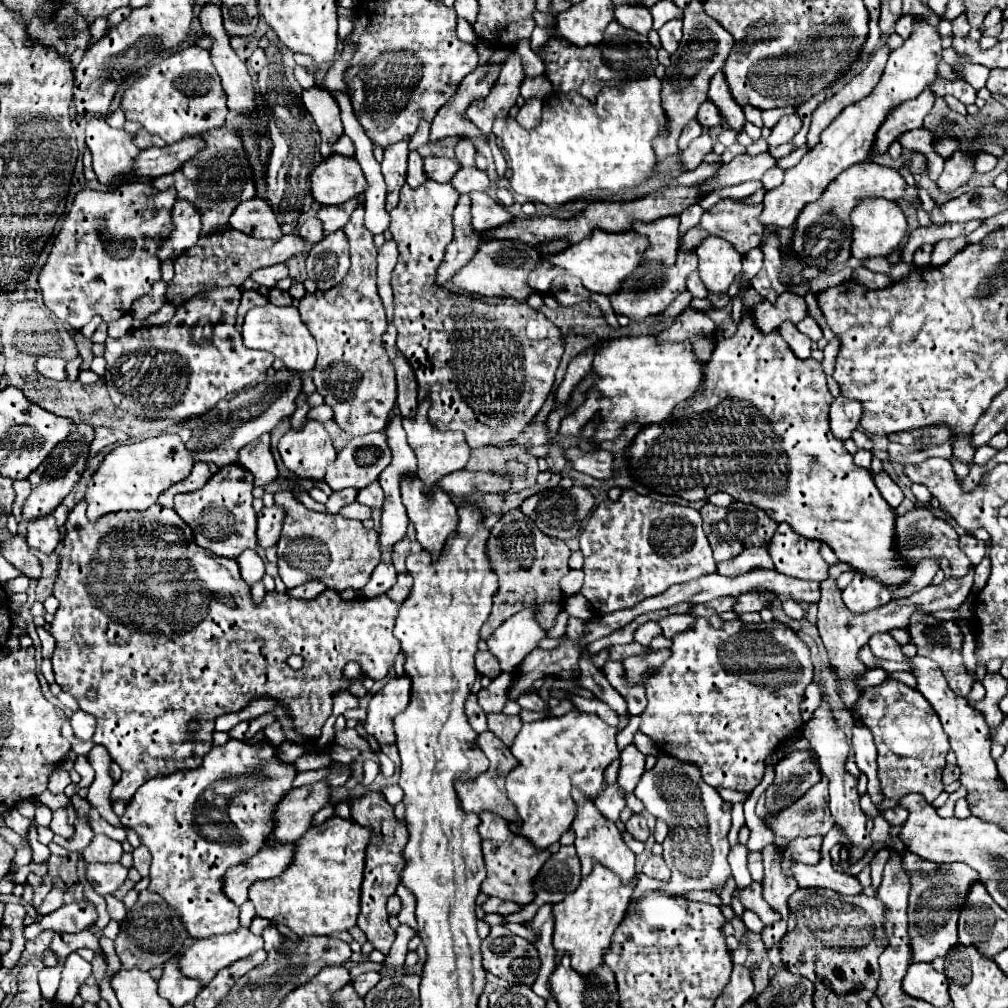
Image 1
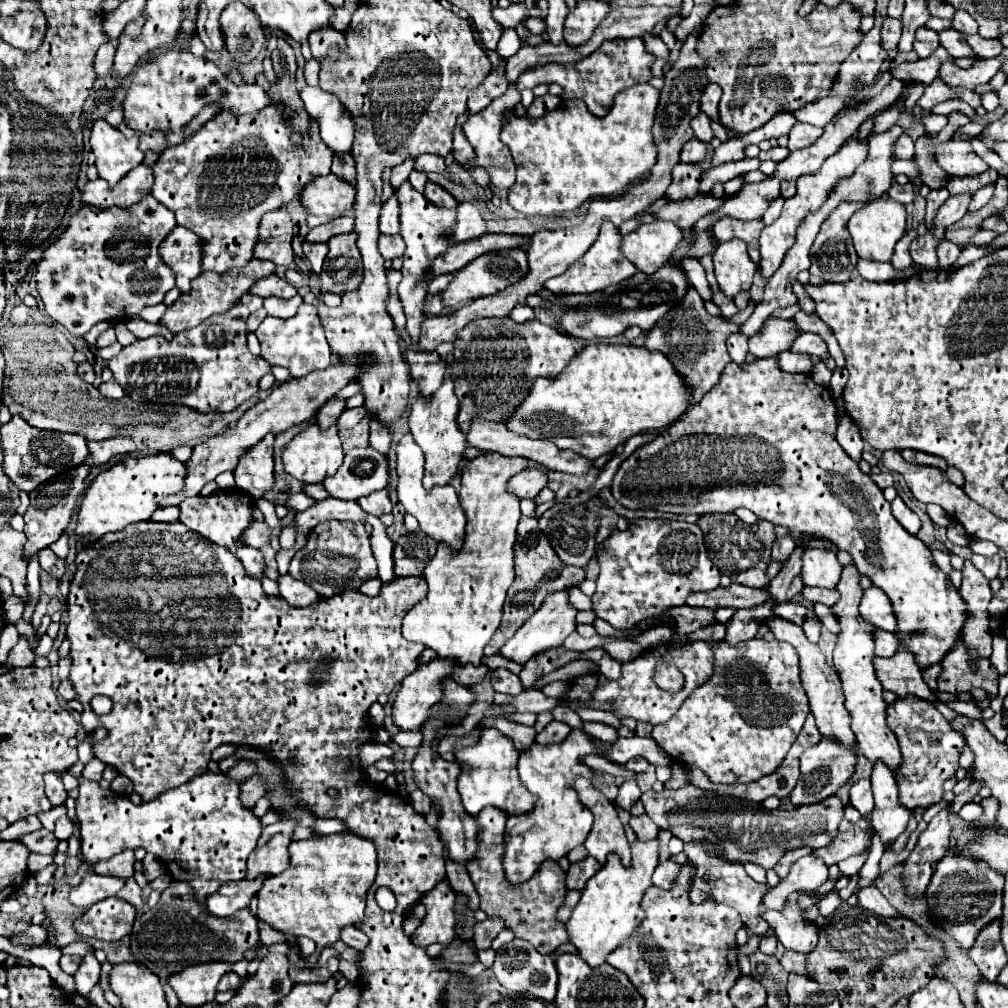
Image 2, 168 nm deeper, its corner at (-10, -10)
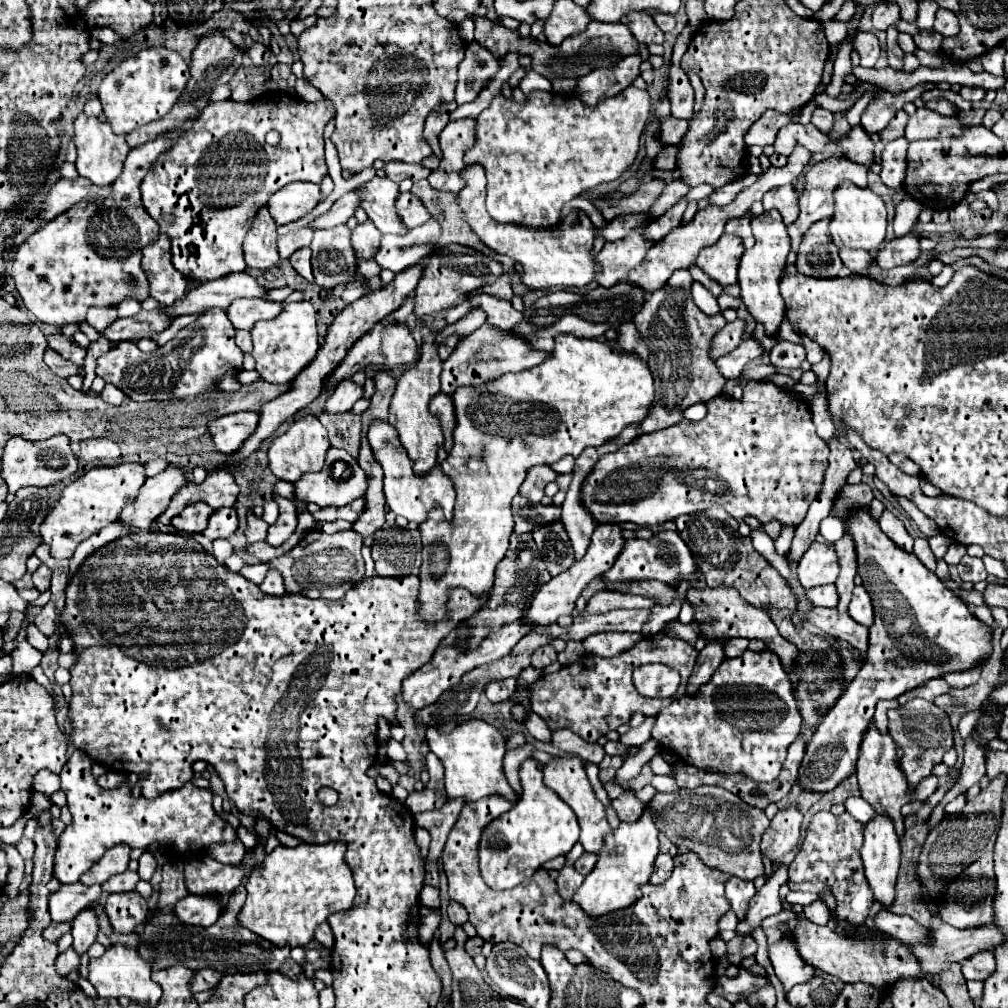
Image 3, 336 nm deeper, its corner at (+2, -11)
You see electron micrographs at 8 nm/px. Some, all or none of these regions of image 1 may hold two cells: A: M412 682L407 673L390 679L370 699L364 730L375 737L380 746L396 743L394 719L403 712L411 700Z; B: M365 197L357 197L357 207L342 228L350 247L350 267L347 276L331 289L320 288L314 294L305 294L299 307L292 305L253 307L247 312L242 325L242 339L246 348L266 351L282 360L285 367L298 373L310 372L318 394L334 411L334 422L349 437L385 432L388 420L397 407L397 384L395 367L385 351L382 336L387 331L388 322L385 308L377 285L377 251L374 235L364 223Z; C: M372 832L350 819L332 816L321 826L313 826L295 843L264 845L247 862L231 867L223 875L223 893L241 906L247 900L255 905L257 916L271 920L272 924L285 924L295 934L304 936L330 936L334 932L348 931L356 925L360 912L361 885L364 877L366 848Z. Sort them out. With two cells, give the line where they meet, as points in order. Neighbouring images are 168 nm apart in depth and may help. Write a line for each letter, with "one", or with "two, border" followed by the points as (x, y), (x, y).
A: one
B: two, border (298, 308), (297, 311), (300, 319), (307, 326), (317, 347), (316, 359), (311, 372)
C: two, border (294, 843), (293, 859), (289, 865), (273, 877), (257, 879), (248, 888), (248, 899)

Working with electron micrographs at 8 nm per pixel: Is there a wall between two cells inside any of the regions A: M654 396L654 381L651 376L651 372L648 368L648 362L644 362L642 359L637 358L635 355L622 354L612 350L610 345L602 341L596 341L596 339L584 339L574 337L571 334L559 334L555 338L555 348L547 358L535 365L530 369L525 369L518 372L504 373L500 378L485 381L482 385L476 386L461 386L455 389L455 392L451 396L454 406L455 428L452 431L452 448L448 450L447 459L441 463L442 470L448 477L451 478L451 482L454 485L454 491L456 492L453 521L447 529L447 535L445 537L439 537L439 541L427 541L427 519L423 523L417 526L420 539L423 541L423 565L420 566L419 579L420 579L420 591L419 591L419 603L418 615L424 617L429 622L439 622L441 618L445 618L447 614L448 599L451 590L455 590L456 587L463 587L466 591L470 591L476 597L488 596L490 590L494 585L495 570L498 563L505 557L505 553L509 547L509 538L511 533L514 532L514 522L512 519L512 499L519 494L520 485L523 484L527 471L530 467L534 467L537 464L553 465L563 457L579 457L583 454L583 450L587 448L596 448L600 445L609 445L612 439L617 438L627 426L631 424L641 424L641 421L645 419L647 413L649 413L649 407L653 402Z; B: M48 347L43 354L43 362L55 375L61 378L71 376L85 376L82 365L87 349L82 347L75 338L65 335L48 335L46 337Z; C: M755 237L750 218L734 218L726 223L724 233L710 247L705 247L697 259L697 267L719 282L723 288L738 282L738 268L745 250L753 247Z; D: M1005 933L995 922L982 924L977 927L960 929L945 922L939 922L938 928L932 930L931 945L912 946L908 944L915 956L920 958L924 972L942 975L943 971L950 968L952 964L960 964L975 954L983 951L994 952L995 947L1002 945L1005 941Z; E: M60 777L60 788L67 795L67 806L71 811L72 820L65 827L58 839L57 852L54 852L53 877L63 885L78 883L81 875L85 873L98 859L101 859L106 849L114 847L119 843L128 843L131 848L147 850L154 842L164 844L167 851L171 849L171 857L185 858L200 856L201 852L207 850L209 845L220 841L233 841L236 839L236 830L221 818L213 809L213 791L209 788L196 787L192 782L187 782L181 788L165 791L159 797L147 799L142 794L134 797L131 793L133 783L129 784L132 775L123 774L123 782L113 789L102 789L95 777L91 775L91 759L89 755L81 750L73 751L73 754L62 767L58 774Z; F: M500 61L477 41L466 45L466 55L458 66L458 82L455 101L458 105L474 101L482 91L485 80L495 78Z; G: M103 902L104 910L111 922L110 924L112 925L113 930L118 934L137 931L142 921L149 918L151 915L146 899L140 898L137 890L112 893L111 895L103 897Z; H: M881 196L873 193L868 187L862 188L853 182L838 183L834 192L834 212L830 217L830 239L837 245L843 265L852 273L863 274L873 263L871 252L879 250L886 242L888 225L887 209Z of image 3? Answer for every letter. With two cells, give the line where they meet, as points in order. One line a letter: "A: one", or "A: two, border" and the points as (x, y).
A: one
B: two, border (48, 347), (50, 346), (64, 358), (68, 358), (81, 366)
C: two, border (724, 232), (736, 233), (742, 239), (743, 246), (746, 249)
D: one
E: one
F: one
G: one
H: two, border (838, 248), (842, 246), (860, 247), (870, 252)

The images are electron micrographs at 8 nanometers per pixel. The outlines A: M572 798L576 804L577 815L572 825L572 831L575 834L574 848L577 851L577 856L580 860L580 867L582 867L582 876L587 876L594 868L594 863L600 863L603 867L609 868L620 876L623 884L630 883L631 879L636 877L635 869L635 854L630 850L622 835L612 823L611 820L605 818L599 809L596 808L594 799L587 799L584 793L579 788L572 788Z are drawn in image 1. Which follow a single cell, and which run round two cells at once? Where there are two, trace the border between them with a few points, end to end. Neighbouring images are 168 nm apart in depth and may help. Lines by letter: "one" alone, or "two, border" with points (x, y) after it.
A: one

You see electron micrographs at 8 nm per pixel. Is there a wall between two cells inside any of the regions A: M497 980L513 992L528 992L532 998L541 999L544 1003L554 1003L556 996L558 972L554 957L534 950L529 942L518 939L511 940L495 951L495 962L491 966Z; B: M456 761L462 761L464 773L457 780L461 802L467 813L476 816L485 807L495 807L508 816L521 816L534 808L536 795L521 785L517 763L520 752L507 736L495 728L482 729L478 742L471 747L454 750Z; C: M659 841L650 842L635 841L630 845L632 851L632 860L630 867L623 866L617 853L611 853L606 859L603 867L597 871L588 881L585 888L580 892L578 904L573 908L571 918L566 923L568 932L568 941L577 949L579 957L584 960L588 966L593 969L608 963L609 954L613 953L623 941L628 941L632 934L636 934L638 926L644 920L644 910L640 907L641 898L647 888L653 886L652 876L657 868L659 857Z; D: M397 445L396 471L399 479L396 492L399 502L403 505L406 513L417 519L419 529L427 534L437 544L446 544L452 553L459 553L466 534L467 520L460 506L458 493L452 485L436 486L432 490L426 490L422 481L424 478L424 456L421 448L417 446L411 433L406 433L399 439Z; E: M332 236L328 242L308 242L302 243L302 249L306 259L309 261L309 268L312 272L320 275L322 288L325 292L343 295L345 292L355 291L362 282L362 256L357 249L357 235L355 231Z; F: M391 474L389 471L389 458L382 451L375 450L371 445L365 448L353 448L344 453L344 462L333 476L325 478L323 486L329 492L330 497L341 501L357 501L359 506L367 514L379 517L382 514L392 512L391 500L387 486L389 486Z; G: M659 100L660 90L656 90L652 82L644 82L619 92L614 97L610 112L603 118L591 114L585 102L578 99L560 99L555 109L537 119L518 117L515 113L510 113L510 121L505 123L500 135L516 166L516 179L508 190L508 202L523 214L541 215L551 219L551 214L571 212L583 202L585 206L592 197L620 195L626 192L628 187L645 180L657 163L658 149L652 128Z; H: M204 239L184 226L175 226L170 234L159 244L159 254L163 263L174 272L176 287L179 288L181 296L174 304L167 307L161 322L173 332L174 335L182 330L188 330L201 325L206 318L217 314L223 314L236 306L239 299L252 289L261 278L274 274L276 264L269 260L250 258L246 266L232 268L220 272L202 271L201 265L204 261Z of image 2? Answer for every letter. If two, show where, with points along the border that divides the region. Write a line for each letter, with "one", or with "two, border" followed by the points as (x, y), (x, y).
A: one
B: one
C: one
D: one
E: two, border (326, 242), (328, 249), (320, 274)
F: two, border (386, 489), (376, 489), (355, 500)
G: one
H: two, border (201, 270), (190, 282), (188, 290), (182, 293)

